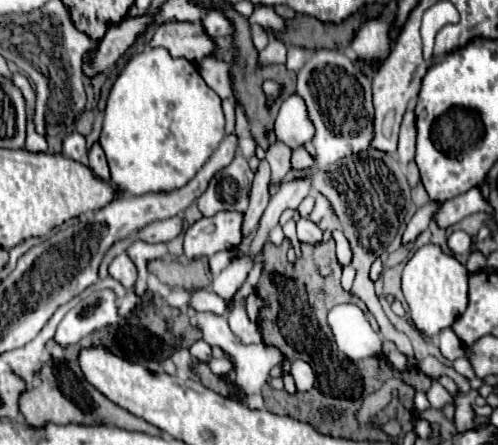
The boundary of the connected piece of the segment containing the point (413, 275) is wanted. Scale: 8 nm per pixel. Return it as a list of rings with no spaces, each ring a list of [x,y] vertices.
[[[424,245],[404,267],[402,291],[416,327],[436,337],[440,329],[450,327],[468,305],[468,271],[458,259],[444,253],[440,245]]]

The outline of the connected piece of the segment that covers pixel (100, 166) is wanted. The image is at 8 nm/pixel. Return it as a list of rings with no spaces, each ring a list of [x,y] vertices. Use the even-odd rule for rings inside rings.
[[[94,143],[90,149],[90,169],[96,173],[96,177],[102,177],[104,181],[110,179],[106,155],[104,155],[104,149],[100,147],[100,143]]]

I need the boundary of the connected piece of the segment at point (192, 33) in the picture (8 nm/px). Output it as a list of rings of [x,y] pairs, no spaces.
[[[164,23],[156,27],[150,47],[164,47],[172,57],[184,57],[200,63],[204,57],[218,51],[214,39],[200,23]]]

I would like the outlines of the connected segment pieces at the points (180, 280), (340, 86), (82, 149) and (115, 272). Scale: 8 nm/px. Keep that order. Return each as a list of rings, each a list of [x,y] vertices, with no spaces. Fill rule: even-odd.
[[[154,259],[148,263],[148,271],[154,273],[162,283],[170,287],[188,287],[188,289],[204,289],[210,283],[210,271],[208,261],[204,259],[192,259],[190,263],[178,263],[178,261],[164,261]]]
[[[320,49],[314,57],[304,63],[298,73],[296,93],[306,101],[310,119],[316,125],[314,147],[318,153],[318,167],[336,163],[354,153],[372,147],[374,139],[374,105],[372,105],[372,83],[352,59],[340,51]]]
[[[70,133],[64,137],[62,141],[62,153],[74,161],[82,161],[86,163],[88,157],[88,149],[86,149],[86,139],[80,133]]]
[[[120,253],[108,267],[110,277],[118,279],[122,285],[126,285],[126,289],[132,289],[134,281],[136,281],[136,267],[130,261],[130,257],[126,253]]]

